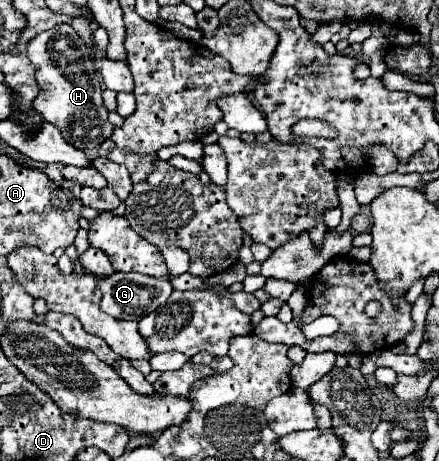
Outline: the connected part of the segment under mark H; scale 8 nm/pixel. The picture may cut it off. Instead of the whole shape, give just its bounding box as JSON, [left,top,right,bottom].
[28,25,114,155]

